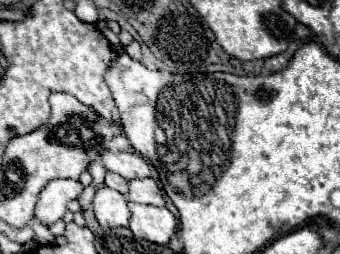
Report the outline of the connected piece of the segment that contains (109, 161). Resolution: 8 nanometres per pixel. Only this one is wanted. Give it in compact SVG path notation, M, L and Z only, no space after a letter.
M104 152L102 154L102 164L104 164L106 170L116 172L116 174L120 174L126 180L150 176L148 162L136 152L132 152L132 154L128 154L128 152L118 152L118 154Z

